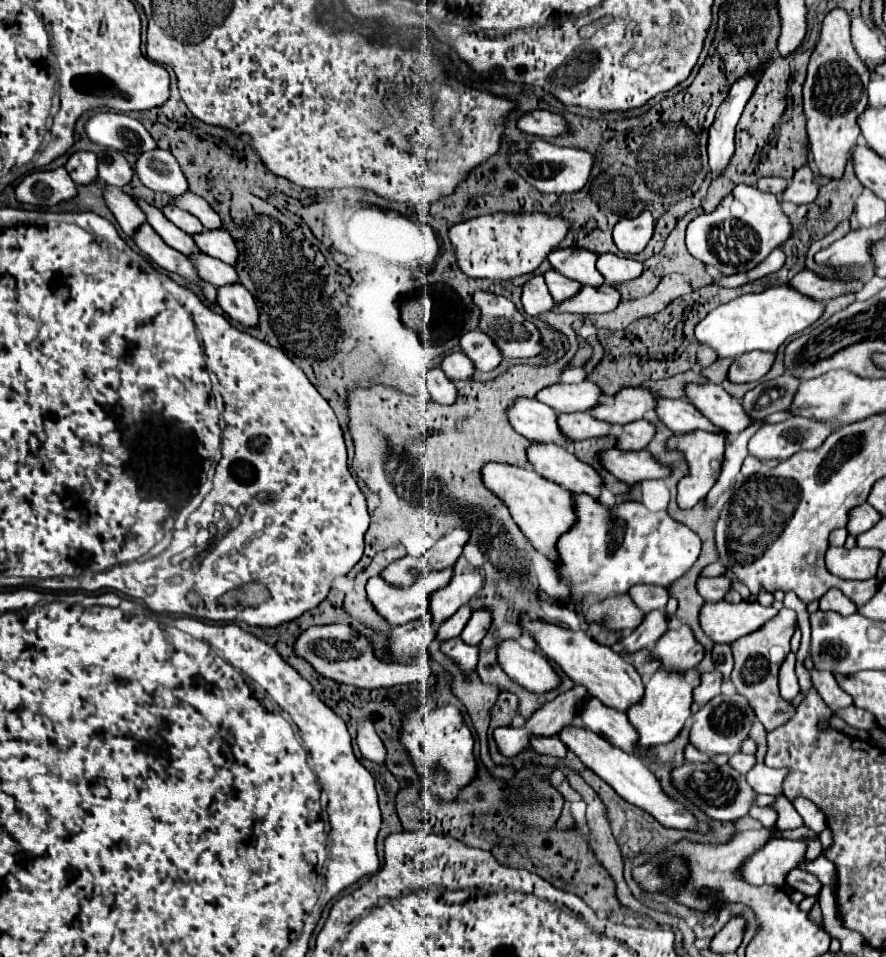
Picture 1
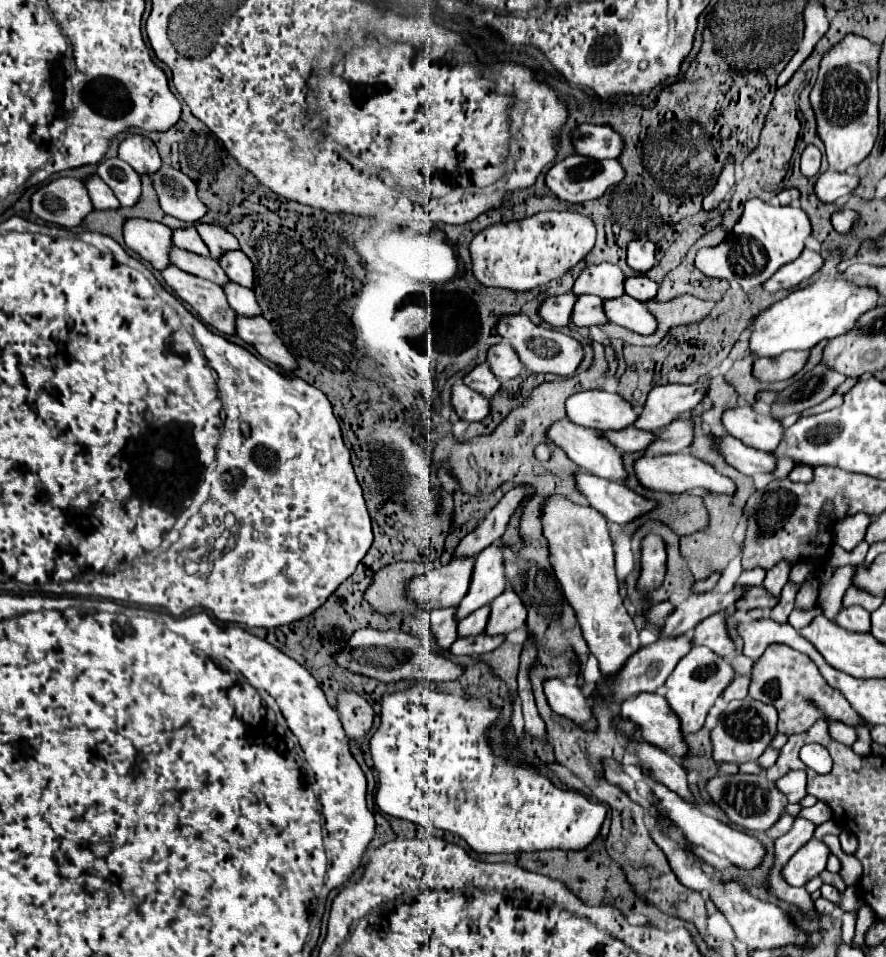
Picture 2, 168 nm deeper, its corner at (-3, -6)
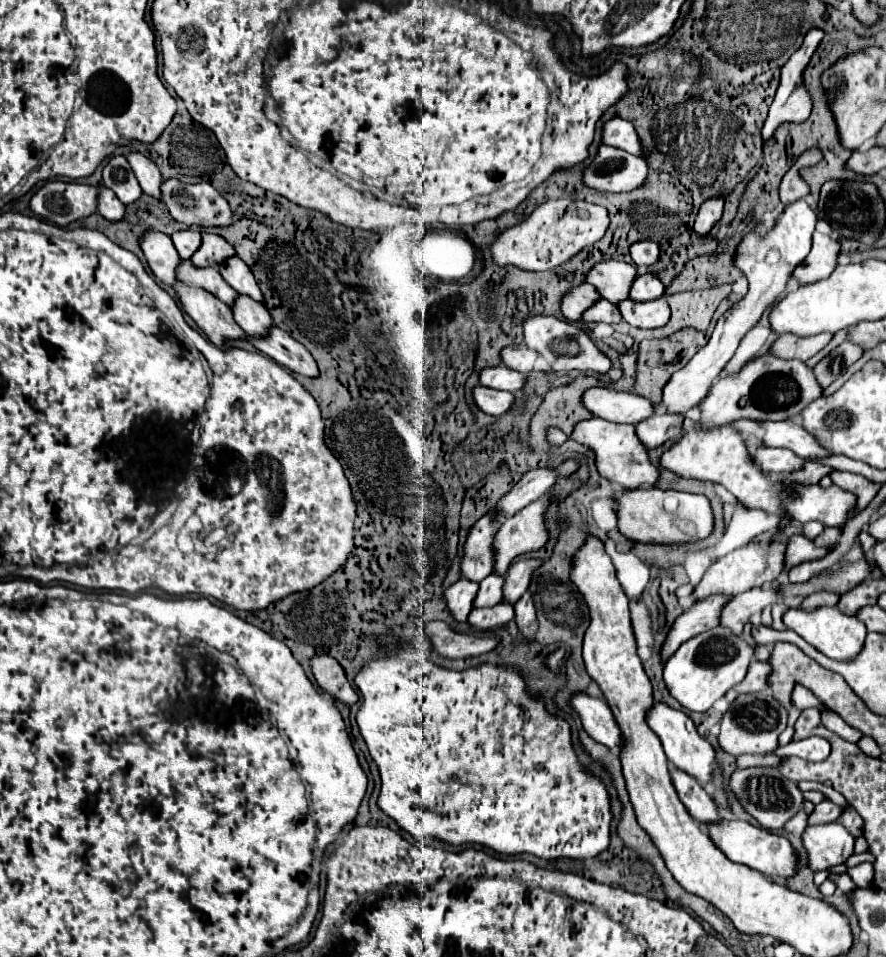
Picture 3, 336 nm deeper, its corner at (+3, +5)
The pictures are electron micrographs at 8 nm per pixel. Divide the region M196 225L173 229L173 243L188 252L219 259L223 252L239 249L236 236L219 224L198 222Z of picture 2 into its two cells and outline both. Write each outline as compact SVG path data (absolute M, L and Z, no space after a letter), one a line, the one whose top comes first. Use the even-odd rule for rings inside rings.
M198 222L195 224L196 231L200 234L201 240L208 246L210 257L219 259L223 252L239 249L239 242L236 236L228 232L223 226L208 222Z
M190 223L190 226L185 228L173 229L173 243L188 252L194 252L200 256L210 256L210 251L206 243L201 240L200 234L196 231L196 227Z

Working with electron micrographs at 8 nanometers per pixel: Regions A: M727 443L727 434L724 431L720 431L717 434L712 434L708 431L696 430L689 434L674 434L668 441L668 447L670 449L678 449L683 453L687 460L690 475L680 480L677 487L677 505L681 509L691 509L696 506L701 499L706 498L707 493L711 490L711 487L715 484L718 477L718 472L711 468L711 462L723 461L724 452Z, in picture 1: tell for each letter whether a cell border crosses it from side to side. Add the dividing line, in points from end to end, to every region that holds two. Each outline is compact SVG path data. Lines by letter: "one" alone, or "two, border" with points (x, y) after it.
A: one

